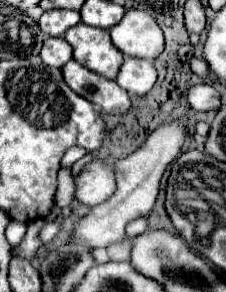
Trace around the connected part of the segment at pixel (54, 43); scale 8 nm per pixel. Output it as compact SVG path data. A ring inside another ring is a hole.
M47 37L41 49L41 59L49 67L63 67L73 57L71 45L63 37Z

